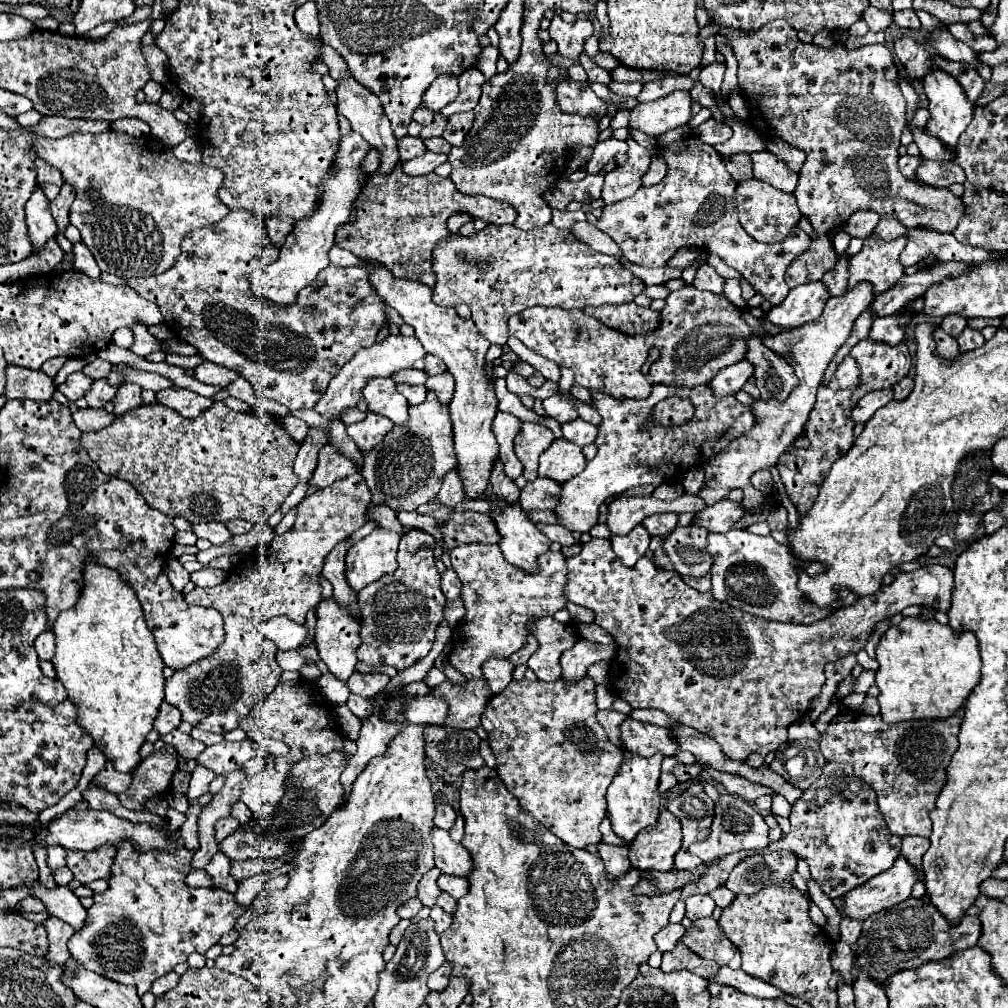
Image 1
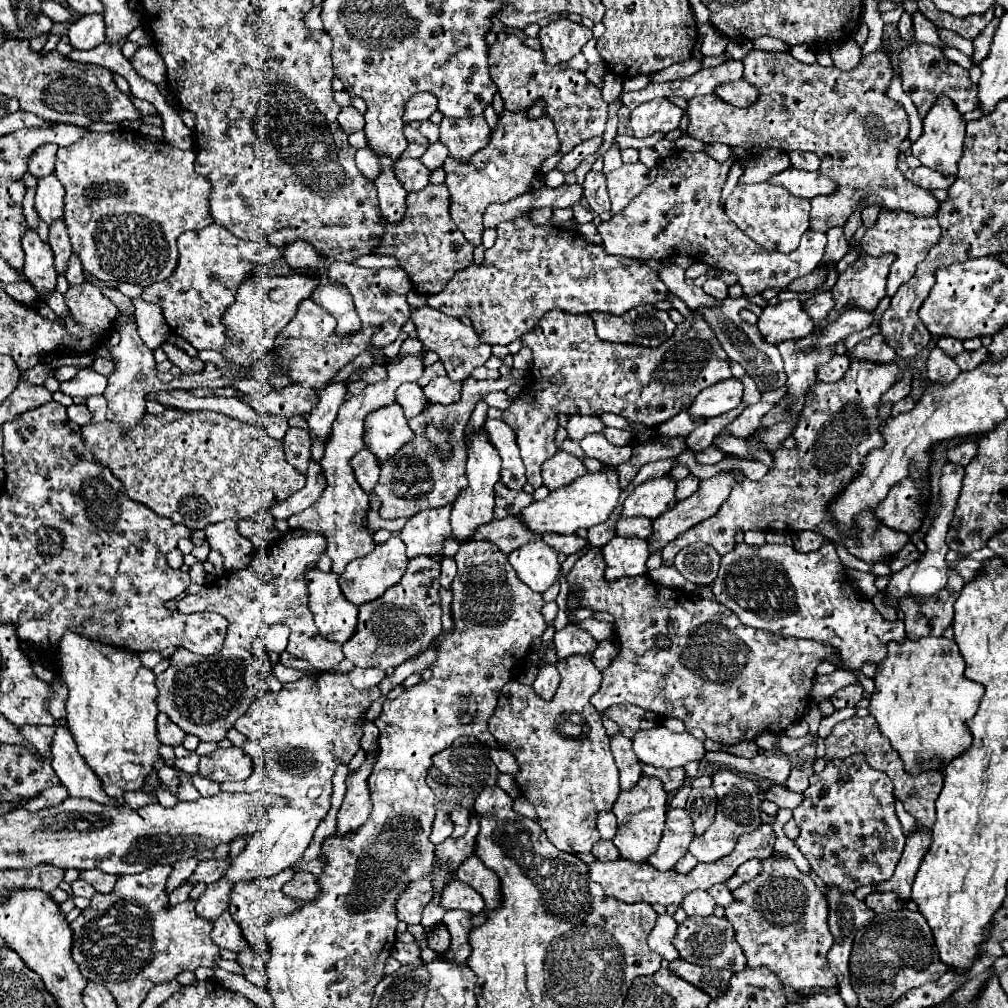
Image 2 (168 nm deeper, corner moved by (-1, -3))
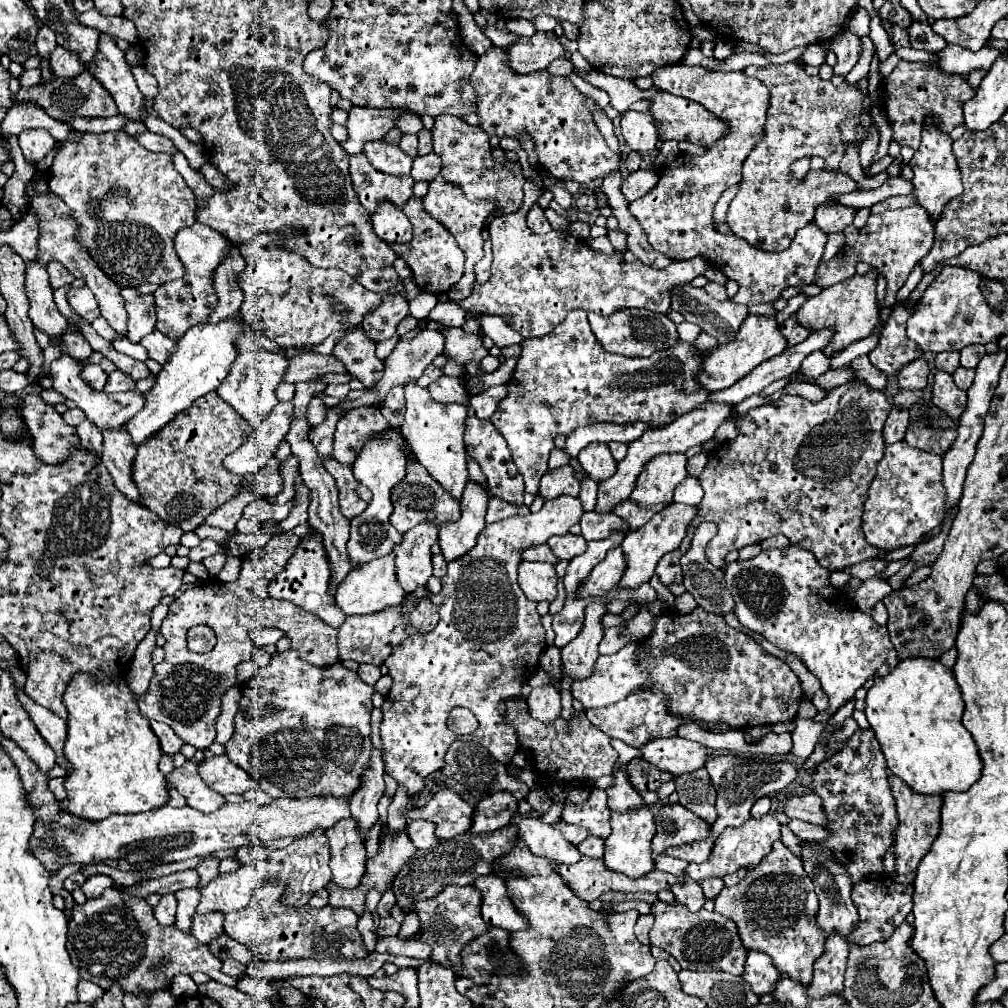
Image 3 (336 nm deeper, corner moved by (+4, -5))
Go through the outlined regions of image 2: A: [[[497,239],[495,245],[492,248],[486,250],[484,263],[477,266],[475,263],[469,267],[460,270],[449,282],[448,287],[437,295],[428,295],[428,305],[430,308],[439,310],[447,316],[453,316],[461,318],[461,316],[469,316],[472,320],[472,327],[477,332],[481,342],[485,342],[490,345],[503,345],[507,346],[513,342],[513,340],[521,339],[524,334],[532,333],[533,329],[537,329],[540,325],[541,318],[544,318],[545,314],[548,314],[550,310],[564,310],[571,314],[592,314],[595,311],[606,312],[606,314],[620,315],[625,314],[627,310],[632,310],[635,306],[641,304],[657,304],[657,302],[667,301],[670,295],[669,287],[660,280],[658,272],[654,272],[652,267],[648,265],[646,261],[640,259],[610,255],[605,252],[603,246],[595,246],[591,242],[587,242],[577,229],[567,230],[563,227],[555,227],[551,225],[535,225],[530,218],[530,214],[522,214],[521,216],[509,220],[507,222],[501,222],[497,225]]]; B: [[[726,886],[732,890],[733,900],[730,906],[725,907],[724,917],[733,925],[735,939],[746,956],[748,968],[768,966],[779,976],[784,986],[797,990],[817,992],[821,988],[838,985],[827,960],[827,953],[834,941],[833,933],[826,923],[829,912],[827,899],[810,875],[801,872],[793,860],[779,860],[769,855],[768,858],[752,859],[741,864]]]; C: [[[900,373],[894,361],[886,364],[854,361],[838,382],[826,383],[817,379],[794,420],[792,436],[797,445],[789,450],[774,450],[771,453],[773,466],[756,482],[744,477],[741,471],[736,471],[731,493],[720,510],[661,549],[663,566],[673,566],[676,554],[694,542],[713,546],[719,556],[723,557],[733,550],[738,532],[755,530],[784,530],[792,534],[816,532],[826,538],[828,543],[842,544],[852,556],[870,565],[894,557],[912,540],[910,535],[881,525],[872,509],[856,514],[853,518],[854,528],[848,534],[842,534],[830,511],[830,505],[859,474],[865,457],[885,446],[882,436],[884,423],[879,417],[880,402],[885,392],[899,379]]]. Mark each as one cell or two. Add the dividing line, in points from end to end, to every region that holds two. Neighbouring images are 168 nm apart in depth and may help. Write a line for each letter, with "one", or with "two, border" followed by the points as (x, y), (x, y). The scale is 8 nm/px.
A: one
B: two, border (760, 859), (761, 869), (758, 873), (732, 891)
C: one

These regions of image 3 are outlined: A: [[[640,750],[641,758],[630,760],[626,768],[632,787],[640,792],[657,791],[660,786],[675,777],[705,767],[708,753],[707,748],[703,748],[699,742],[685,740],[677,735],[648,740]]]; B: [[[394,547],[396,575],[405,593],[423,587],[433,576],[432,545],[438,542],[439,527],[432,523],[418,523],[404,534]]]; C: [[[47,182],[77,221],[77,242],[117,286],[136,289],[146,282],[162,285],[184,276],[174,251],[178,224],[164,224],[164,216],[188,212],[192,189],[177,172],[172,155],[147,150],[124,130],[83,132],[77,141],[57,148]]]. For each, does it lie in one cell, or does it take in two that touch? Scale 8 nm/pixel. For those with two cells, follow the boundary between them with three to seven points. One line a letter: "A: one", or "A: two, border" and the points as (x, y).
A: two, border (640, 758), (648, 761), (655, 767), (667, 771), (674, 777)
B: one
C: one

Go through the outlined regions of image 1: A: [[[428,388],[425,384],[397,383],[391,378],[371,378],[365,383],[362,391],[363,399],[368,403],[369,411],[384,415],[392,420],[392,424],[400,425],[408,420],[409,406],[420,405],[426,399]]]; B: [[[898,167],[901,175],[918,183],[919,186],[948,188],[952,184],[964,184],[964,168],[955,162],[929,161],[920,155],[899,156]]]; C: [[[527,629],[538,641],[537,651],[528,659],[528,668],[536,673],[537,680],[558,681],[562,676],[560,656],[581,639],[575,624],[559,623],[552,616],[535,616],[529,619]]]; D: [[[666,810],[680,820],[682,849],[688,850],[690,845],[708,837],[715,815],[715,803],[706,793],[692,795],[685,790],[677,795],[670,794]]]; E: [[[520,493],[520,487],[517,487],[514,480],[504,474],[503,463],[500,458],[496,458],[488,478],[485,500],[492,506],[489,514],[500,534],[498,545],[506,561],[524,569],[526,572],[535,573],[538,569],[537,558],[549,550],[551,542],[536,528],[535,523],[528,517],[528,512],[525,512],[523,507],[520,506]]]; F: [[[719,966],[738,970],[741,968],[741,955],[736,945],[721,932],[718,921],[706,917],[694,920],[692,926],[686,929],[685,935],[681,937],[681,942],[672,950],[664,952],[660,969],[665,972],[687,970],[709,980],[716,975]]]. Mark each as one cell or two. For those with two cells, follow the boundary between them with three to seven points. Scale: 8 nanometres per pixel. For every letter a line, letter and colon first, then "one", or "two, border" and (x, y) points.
A: two, border (397, 384), (395, 388), (407, 400), (409, 405)
B: two, border (924, 159), (920, 163), (917, 173), (918, 177), (926, 184)
C: one
D: one
E: two, border (485, 497), (494, 495), (508, 502), (518, 502)
F: two, border (680, 942), (683, 942), (703, 958), (710, 959), (718, 966)

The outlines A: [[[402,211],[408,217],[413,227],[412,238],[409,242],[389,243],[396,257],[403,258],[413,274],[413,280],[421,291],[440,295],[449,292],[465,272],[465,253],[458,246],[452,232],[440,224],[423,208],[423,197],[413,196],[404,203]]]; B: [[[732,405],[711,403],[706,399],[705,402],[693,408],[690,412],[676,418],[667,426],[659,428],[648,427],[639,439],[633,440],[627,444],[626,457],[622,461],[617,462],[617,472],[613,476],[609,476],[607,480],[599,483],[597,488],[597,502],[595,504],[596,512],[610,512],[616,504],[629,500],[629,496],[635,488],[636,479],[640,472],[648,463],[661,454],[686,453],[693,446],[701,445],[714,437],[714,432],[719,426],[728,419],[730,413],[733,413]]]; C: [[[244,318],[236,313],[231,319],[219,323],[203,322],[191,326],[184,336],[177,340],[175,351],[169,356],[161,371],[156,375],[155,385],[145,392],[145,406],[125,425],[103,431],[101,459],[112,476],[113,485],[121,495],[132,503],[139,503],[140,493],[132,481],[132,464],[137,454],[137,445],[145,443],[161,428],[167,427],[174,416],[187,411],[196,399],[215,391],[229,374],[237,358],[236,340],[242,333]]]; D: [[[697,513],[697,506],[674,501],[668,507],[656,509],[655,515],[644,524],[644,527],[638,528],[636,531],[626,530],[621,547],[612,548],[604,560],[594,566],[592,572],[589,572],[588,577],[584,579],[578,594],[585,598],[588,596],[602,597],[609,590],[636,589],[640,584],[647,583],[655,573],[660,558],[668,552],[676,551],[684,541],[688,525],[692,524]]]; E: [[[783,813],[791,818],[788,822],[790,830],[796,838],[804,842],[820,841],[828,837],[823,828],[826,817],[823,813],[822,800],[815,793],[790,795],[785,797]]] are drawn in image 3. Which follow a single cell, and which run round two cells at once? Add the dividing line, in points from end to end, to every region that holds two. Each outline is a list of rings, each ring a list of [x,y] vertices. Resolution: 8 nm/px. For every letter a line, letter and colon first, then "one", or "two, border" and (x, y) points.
A: one
B: one
C: two, border (125, 425), (124, 428), (128, 432), (128, 436), (136, 445)
D: two, border (621, 546), (626, 567), (616, 585), (618, 587)
E: two, border (792, 819), (799, 818), (810, 823), (822, 825)

